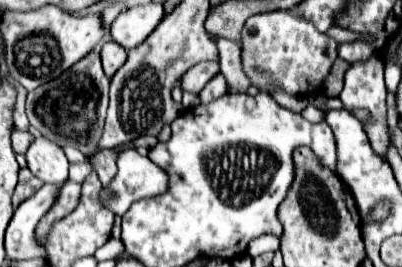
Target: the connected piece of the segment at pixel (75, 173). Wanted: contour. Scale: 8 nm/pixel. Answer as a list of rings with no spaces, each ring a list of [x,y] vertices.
[[[80,162],[80,164],[70,164],[70,178],[76,182],[82,182],[90,174],[90,162]]]

